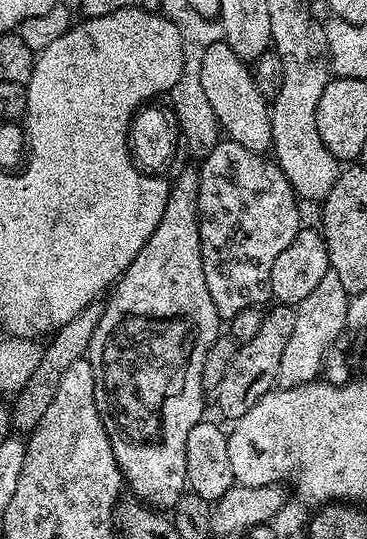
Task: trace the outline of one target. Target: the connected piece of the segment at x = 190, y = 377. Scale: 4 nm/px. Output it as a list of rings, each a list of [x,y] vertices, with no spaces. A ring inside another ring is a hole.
[[[188,167],[170,182],[170,187],[161,223],[157,223],[157,231],[149,235],[137,259],[129,263],[122,277],[115,282],[86,355],[93,367],[99,418],[109,435],[126,488],[130,492],[132,489],[143,500],[140,502],[159,511],[170,510],[187,489],[185,443],[189,440],[189,431],[193,431],[193,427],[205,417],[201,367],[205,367],[209,347],[213,347],[221,335],[221,318],[213,303],[213,295],[209,295],[209,283],[205,283],[205,267],[201,259],[199,174]]]

